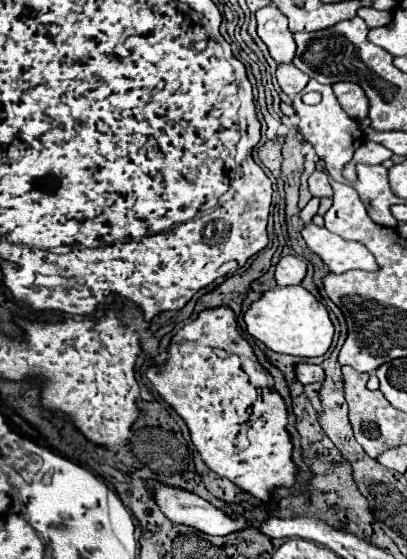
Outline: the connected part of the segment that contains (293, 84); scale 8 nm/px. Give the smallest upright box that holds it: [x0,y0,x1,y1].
[276,63,310,99]

